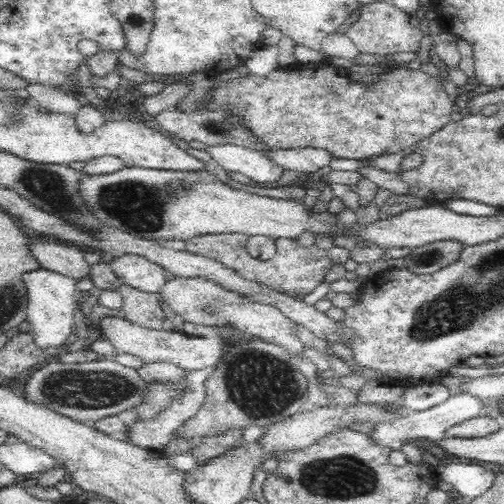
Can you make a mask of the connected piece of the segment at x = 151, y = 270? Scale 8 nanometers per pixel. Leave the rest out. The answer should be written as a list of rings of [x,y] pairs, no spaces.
[[[125,254],[113,259],[113,272],[130,286],[150,293],[160,293],[171,276],[158,262],[141,254]]]

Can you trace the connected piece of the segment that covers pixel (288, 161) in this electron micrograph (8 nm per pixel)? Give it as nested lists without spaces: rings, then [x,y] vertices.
[[[324,148],[278,149],[271,153],[272,160],[280,167],[310,175],[329,165],[332,158]]]

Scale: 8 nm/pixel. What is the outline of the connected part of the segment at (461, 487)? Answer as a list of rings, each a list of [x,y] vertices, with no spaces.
[[[450,462],[439,465],[436,471],[439,482],[447,483],[450,489],[469,501],[489,490],[494,480],[494,473],[479,463]]]

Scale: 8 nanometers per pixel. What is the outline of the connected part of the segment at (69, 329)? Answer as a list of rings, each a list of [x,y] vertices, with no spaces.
[[[42,267],[23,276],[28,291],[28,308],[25,320],[32,326],[34,344],[42,352],[51,352],[57,346],[64,345],[74,331],[74,310],[78,290],[73,278]]]

